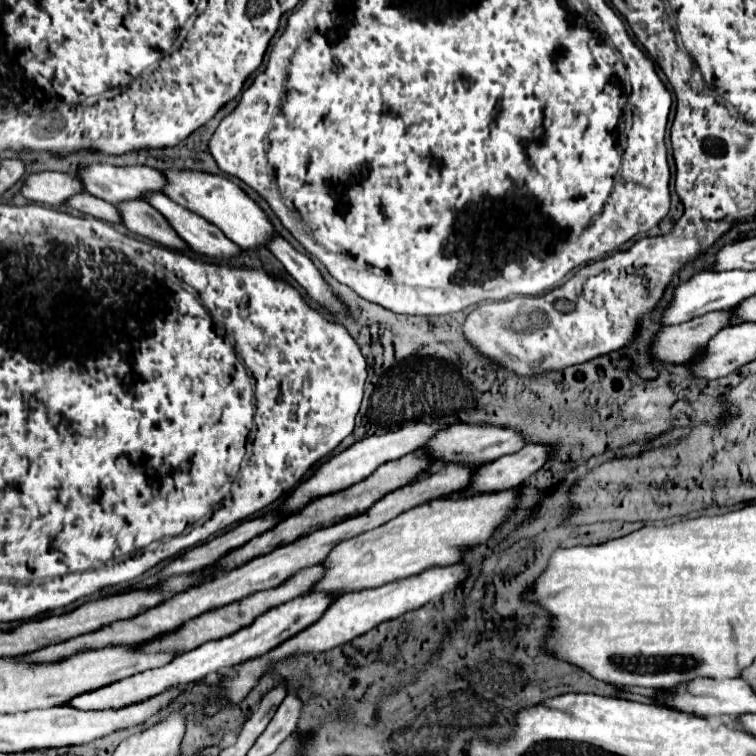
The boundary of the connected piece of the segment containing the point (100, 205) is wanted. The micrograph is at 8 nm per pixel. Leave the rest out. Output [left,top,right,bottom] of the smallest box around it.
[69,194,123,224]

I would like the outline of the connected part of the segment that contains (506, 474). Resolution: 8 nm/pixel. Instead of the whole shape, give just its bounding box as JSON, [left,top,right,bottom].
[467,444,553,494]

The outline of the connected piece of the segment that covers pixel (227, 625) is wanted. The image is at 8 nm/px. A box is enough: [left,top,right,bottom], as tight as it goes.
[137,562,327,656]

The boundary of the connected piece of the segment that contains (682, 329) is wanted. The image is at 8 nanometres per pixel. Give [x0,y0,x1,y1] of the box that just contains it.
[653,310,733,362]

